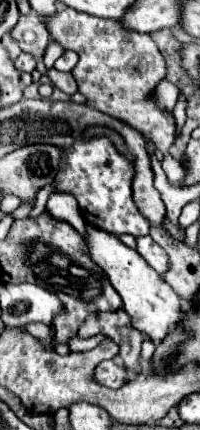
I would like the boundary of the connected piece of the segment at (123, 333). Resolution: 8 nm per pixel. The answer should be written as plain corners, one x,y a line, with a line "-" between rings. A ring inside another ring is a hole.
112,310
112,312
98,312
92,314
78,330
80,338
90,338
94,334
106,334
120,346
120,360
126,368
140,370
138,360
140,360
140,344
142,344
142,334
132,326
130,316
126,310

